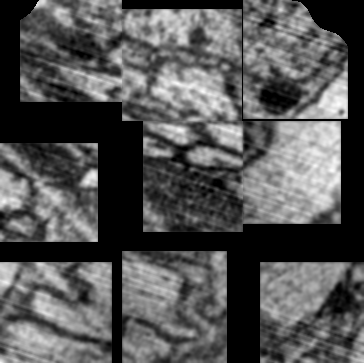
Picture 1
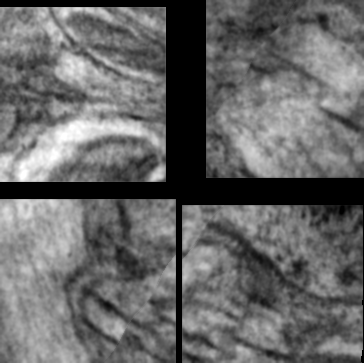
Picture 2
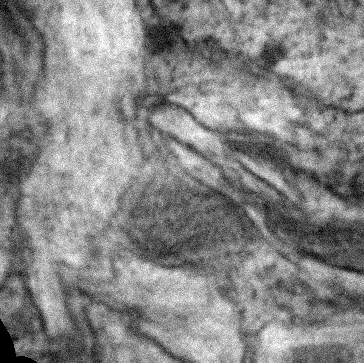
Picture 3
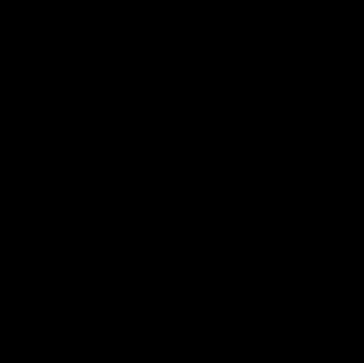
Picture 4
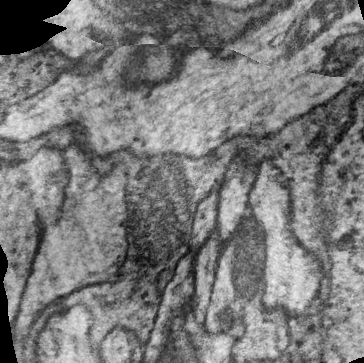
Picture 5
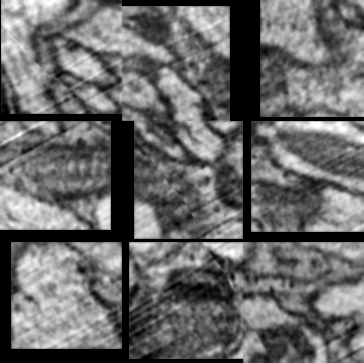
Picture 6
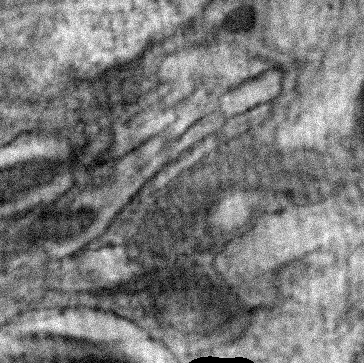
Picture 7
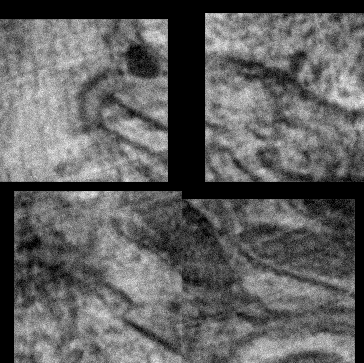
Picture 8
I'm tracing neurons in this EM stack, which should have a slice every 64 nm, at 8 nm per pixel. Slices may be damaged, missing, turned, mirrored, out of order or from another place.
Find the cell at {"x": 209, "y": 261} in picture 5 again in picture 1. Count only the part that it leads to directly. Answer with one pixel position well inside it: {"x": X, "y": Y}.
{"x": 178, "y": 135}

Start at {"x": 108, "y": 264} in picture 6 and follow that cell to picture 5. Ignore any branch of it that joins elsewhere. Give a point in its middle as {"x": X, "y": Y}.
{"x": 88, "y": 247}

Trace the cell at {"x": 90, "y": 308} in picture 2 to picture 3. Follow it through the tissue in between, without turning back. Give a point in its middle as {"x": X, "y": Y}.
{"x": 172, "y": 122}

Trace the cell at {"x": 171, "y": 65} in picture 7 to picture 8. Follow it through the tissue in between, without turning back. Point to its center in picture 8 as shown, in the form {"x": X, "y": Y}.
{"x": 242, "y": 103}

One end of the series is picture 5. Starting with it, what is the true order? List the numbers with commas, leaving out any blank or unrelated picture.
5, 3, 1, 8, 2, 7, 6

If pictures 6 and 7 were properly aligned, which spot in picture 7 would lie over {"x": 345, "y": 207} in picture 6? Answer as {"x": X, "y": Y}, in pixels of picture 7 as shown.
{"x": 8, "y": 237}

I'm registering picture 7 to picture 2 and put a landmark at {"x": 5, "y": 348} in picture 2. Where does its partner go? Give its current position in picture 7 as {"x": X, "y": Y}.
{"x": 349, "y": 135}

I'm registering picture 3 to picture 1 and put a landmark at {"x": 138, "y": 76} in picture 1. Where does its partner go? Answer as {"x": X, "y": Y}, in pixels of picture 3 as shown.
{"x": 284, "y": 124}

